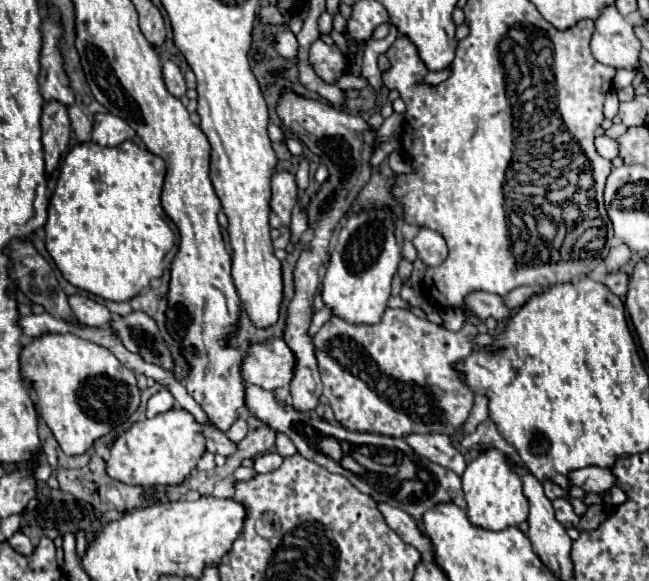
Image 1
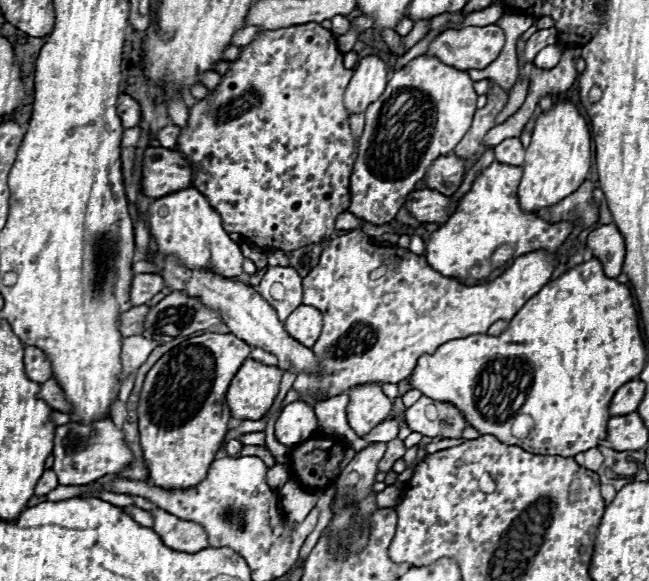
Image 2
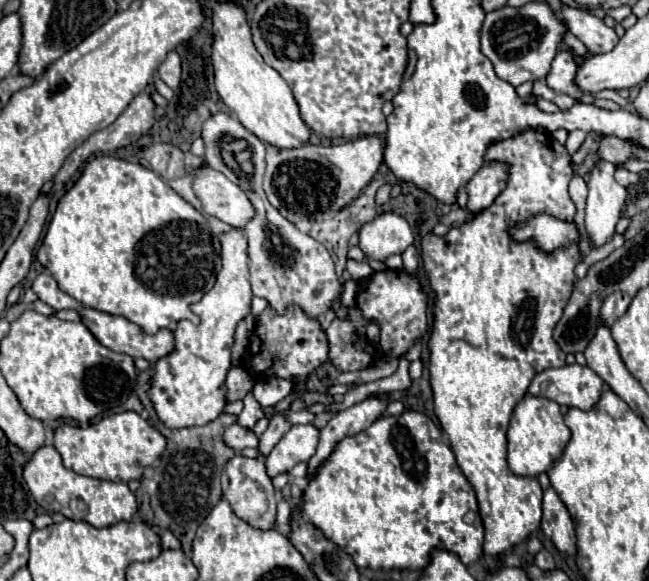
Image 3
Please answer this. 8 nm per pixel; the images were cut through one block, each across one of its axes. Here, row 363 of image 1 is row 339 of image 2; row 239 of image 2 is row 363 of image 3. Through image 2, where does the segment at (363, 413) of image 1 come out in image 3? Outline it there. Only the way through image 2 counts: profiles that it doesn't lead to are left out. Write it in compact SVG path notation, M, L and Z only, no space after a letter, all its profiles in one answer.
M356 306L350 308L348 320L334 318L326 330L328 344L330 344L330 360L334 362L334 366L340 372L362 370L368 366L368 362L372 362L372 356L362 352L360 346L354 344L354 340L352 340L354 328L364 332L364 318Z

